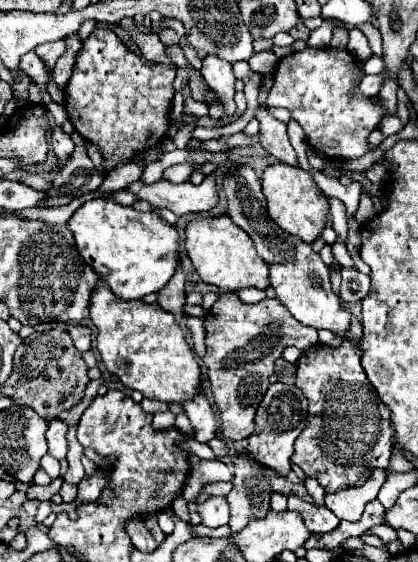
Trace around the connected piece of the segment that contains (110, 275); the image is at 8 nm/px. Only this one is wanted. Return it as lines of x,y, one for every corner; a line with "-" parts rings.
111,199
85,201
67,221
83,261
123,299
141,299
167,285
179,263
179,235
173,225

